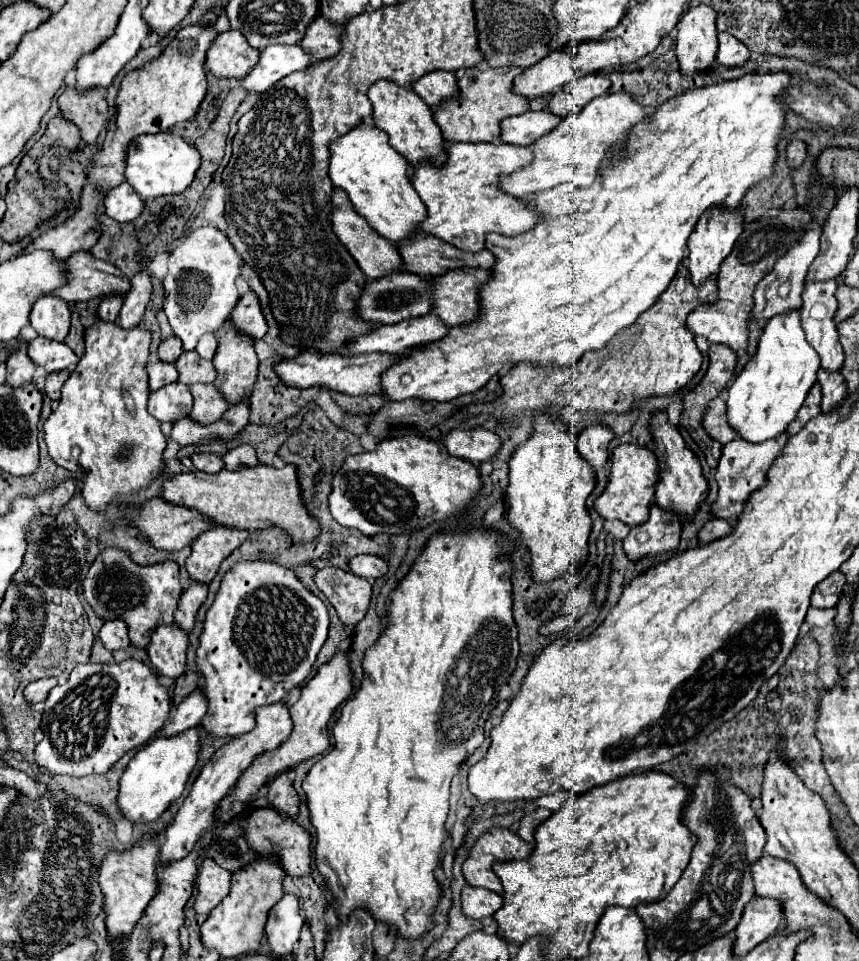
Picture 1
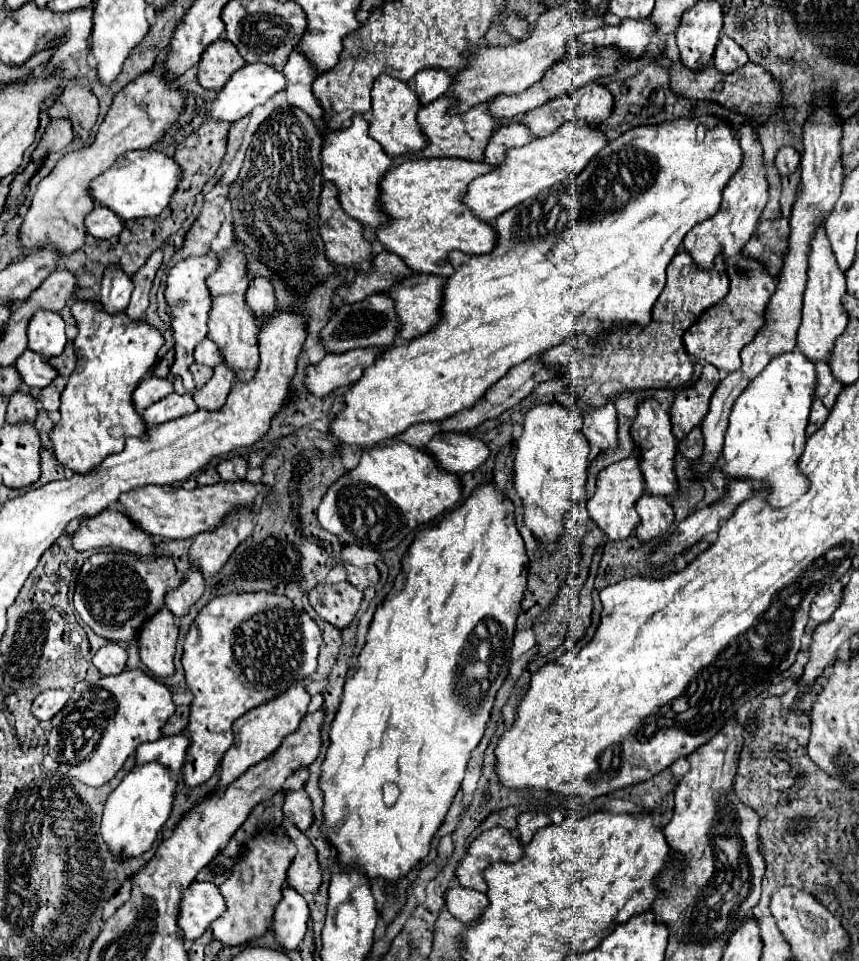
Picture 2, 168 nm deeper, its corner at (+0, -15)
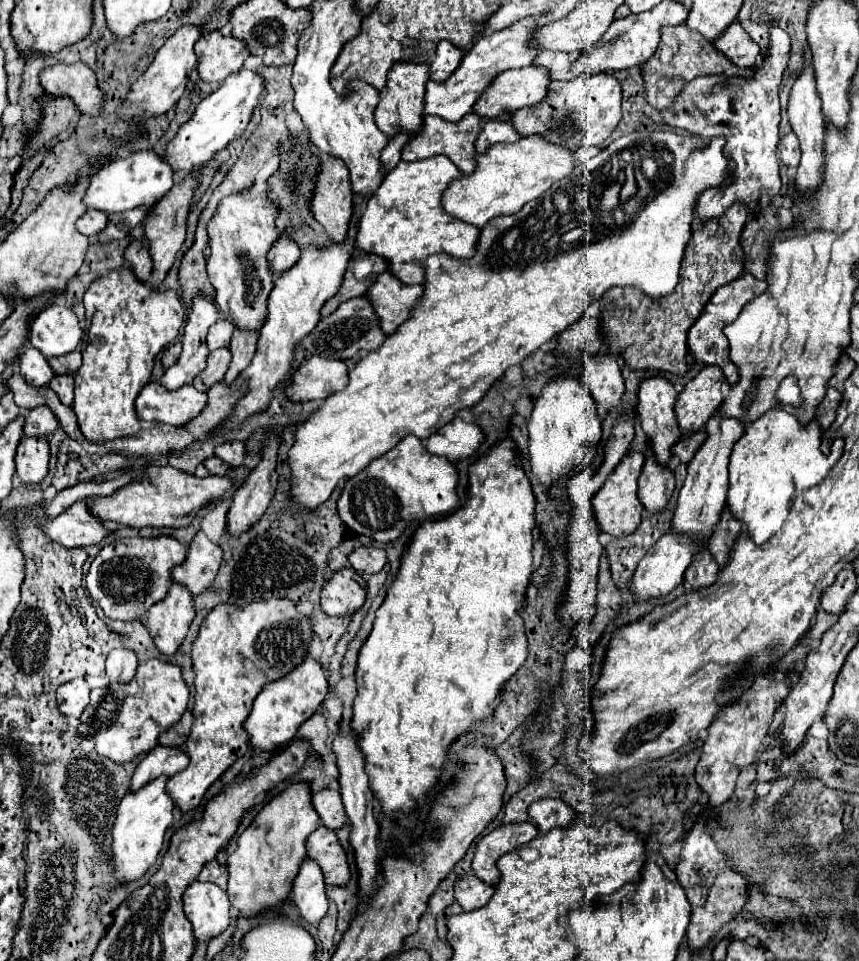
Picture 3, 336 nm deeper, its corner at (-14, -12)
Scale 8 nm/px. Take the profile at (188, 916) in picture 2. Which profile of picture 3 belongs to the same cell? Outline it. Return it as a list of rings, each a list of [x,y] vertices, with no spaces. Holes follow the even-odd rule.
[[[192,882],[184,894],[184,912],[194,926],[196,940],[212,940],[228,928],[230,898],[212,882]]]

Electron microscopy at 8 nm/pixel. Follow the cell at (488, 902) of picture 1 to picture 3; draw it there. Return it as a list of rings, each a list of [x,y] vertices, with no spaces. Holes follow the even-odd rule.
[[[474,874],[462,876],[456,884],[456,900],[464,908],[464,912],[472,912],[486,906],[492,896],[494,888],[478,880]]]

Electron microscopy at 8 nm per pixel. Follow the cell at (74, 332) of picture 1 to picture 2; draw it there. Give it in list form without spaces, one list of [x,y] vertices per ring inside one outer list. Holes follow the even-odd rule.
[[[68,341],[68,345],[66,345],[64,353],[62,353],[62,355],[58,355],[58,357],[48,359],[48,363],[58,371],[58,375],[66,375],[66,377],[68,377],[68,375],[74,371],[74,367],[76,367],[76,355],[74,355],[72,343]]]

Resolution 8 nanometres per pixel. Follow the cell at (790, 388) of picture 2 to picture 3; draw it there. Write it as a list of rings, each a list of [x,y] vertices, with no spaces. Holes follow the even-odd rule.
[[[786,376],[780,382],[776,400],[778,408],[774,406],[750,426],[746,426],[742,438],[734,444],[728,466],[730,490],[726,504],[730,504],[734,516],[744,522],[756,544],[764,544],[770,536],[774,536],[786,522],[798,492],[810,490],[820,484],[836,464],[820,450],[824,438],[818,420],[814,418],[802,424],[796,414],[786,410],[786,406],[798,408],[802,404],[802,394],[794,376]]]

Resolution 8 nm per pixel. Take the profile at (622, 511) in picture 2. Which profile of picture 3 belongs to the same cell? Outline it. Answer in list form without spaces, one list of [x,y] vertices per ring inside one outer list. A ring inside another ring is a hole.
[[[628,452],[622,458],[622,462],[614,468],[614,474],[606,480],[606,484],[598,490],[598,494],[592,500],[594,512],[596,512],[598,522],[600,522],[600,528],[604,532],[616,536],[616,538],[626,538],[626,536],[634,534],[634,530],[642,522],[644,506],[638,500],[638,478],[642,474],[644,460],[646,460],[646,454],[644,452]]]

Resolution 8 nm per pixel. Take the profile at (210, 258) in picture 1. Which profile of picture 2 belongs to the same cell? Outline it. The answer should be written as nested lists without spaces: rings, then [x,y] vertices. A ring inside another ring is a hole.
[[[188,257],[180,263],[176,263],[170,273],[168,273],[168,281],[166,281],[166,299],[168,299],[168,307],[170,307],[170,319],[172,319],[172,329],[174,329],[174,351],[176,351],[176,359],[172,363],[172,377],[182,377],[184,386],[188,392],[193,393],[195,386],[192,385],[192,375],[189,367],[194,363],[194,347],[206,337],[206,321],[208,321],[208,311],[212,305],[208,287],[206,287],[206,277],[218,267],[216,259],[212,257]]]

